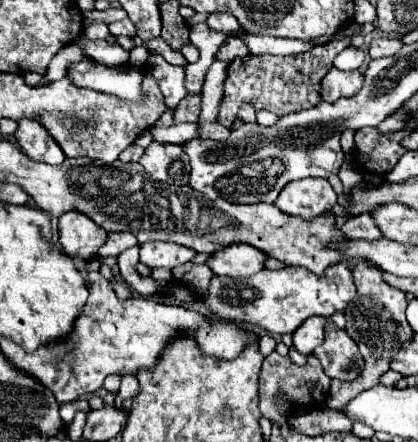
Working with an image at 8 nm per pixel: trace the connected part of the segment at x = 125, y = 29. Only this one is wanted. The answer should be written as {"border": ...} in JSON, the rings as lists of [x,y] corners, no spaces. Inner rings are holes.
{"border":[[[125,17],[125,19],[121,19],[121,21],[117,21],[117,23],[113,23],[113,25],[109,25],[109,31],[113,33],[113,35],[129,35],[129,37],[135,37],[135,25],[129,21],[129,17]]]}

